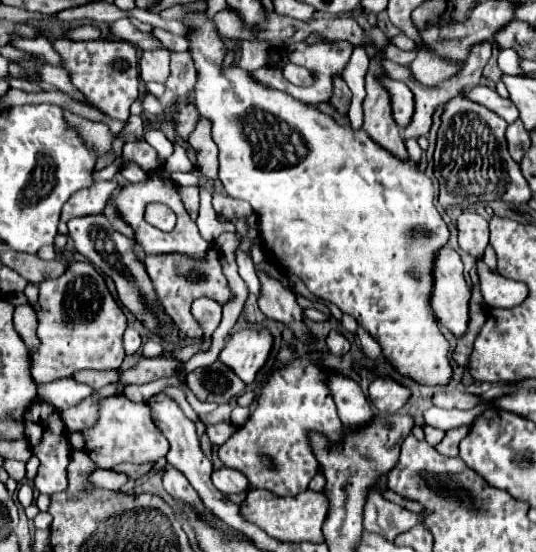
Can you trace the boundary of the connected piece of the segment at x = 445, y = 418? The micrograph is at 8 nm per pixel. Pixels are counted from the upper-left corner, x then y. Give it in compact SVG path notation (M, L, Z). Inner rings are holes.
M479 405L472 410L438 410L438 408L430 408L424 412L424 420L430 426L436 426L440 430L450 430L450 428L458 428L464 424L472 424L476 417L481 415L487 406Z

